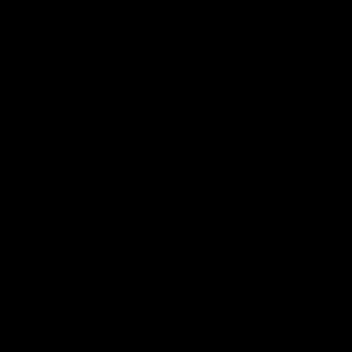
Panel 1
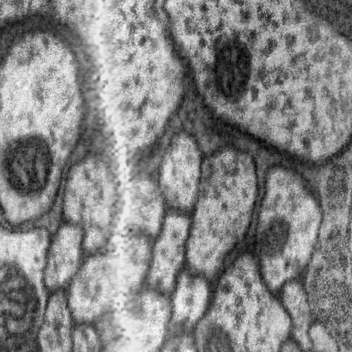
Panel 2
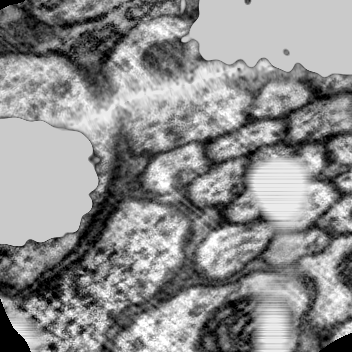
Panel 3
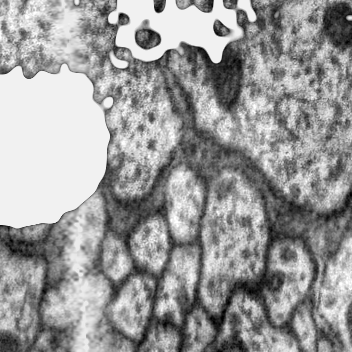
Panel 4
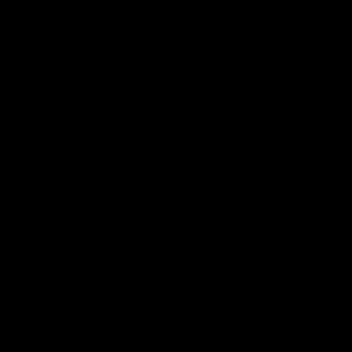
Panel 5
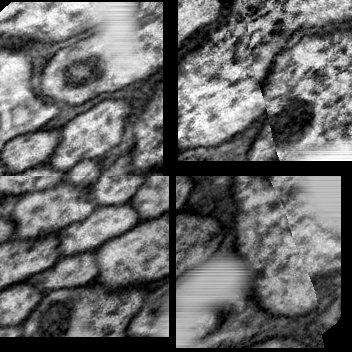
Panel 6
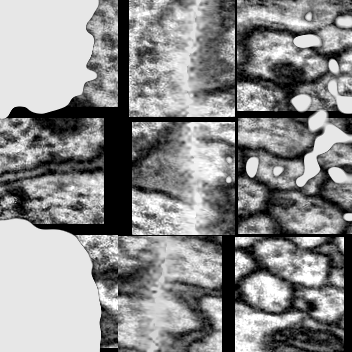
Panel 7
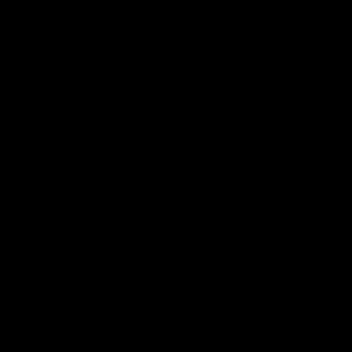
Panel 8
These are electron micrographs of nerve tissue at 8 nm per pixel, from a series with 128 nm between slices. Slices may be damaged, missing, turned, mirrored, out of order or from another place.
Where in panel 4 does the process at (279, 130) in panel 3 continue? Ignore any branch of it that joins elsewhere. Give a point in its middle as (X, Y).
(177, 287)

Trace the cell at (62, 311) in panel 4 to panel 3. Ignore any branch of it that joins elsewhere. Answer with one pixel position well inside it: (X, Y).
(284, 250)

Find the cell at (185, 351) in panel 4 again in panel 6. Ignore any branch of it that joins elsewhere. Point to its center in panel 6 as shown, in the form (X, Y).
(80, 271)

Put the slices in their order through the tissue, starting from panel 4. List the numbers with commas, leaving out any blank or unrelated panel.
4, 7, 6, 2, 3

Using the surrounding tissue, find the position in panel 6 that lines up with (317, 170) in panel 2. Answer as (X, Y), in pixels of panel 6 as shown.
(252, 301)

